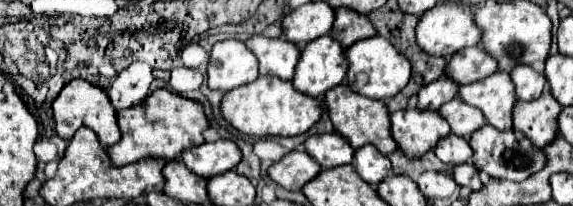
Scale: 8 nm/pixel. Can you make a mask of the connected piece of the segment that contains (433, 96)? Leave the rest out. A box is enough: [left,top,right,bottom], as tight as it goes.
[417,75,459,109]

